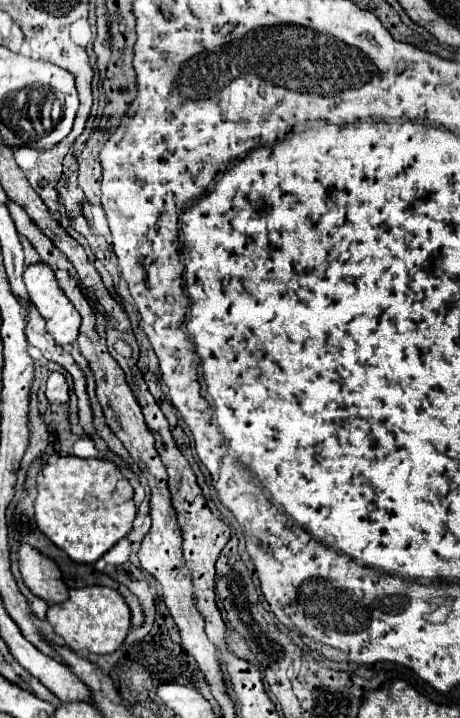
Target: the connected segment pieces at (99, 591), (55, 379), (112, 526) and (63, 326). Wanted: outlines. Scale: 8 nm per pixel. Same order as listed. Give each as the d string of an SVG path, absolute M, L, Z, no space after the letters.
M85 586L79 590L69 590L69 600L53 604L47 612L47 620L53 626L55 634L61 636L71 650L113 654L127 636L131 624L131 612L125 598L117 590L105 586Z
M53 372L47 380L47 388L45 388L45 396L51 404L63 404L69 402L69 388L67 388L67 380L63 374Z
M65 456L43 468L35 500L37 528L77 564L93 564L131 530L137 508L127 478L107 460Z
M43 262L27 266L23 282L31 302L47 322L47 332L59 346L67 346L77 340L81 316L69 302L65 292L59 288L51 268Z

